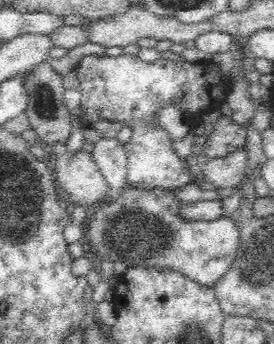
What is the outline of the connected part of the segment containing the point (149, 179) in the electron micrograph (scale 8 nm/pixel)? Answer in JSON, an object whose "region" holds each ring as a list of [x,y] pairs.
{"region":[[[121,54],[117,57],[87,55],[75,66],[81,89],[81,124],[84,127],[99,121],[130,123],[131,141],[127,152],[127,187],[133,189],[176,189],[190,183],[190,167],[174,151],[174,140],[158,121],[166,105],[175,105],[178,111],[196,117],[208,114],[208,109],[218,108],[227,99],[229,85],[224,81],[214,85],[202,75],[202,62],[190,63],[160,58],[154,63],[144,62],[138,56]]]}

